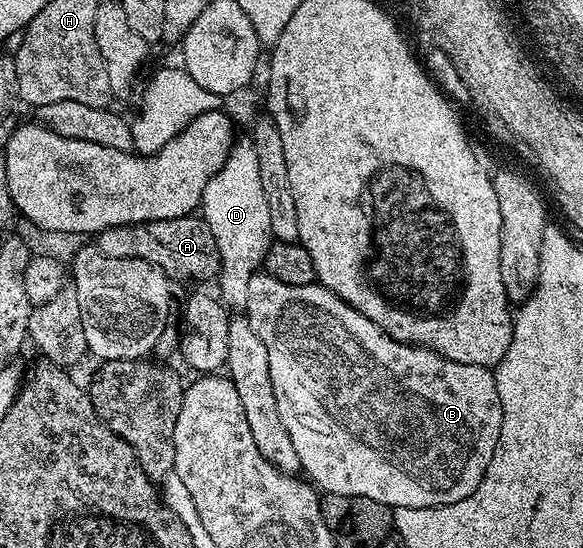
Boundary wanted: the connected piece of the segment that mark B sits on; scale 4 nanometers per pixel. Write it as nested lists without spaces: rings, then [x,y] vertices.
[[[257,271],[248,279],[248,299],[244,315],[250,320],[252,331],[260,335],[260,343],[264,343],[264,348],[268,351],[268,375],[272,375],[272,391],[276,391],[276,407],[280,410],[284,431],[288,431],[288,439],[292,439],[296,455],[300,455],[301,472],[307,473],[305,476],[323,494],[335,493],[376,499],[376,503],[384,503],[390,506],[391,510],[404,507],[436,507],[468,499],[468,495],[472,495],[474,489],[484,480],[484,471],[488,471],[488,463],[492,463],[492,455],[496,451],[502,426],[502,404],[500,395],[496,391],[493,368],[472,363],[456,363],[452,359],[441,357],[431,349],[400,343],[388,336],[380,327],[376,327],[376,323],[372,323],[368,315],[360,315],[356,307],[344,303],[344,299],[340,299],[323,285],[315,283],[296,287],[280,283],[280,279],[264,271]]]

